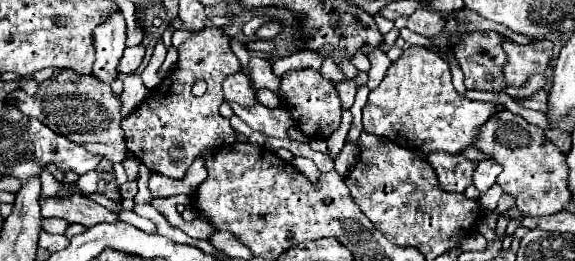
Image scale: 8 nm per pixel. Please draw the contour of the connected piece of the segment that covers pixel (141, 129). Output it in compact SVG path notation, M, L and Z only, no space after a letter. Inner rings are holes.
M207 27L201 33L193 33L178 48L178 54L177 65L171 71L171 89L169 79L165 79L159 87L161 91L151 91L149 99L143 101L127 119L123 119L129 151L153 173L161 173L171 179L183 179L191 161L203 149L235 141L235 131L231 129L229 119L219 115L219 105L223 103L223 79L239 71L239 59L229 47L229 35L217 27ZM199 79L209 85L203 99L191 93L193 83Z

